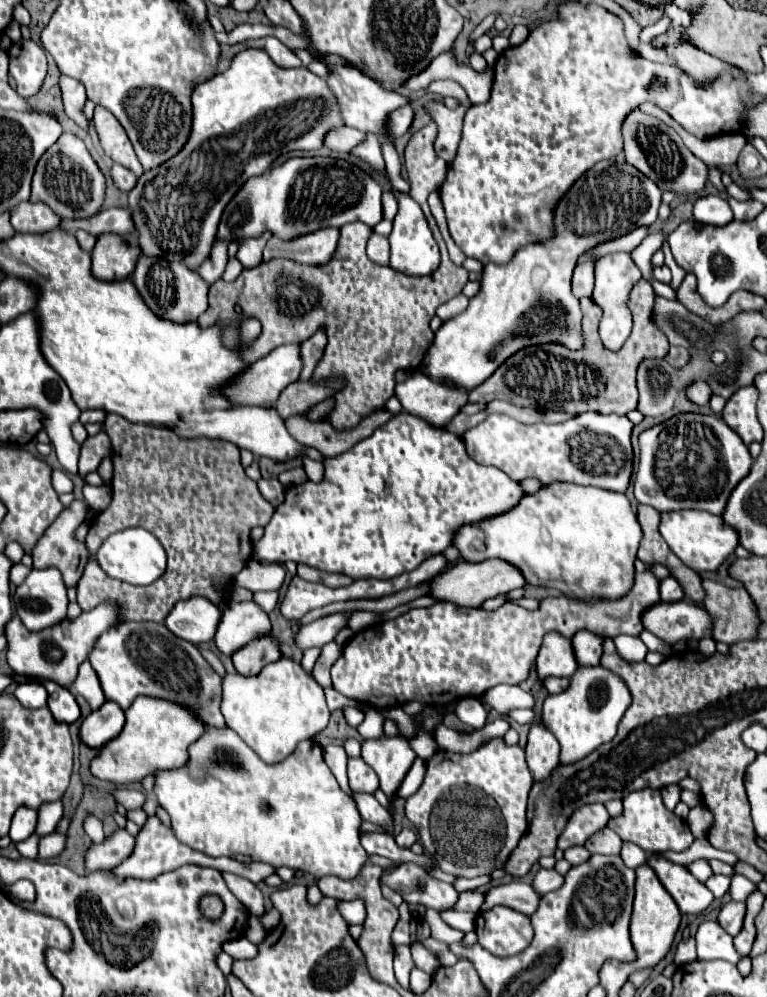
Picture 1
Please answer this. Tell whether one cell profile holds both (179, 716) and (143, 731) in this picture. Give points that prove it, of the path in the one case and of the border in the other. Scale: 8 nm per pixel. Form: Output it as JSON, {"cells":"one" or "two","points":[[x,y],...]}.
{"cells":"one","points":[[174,727]]}

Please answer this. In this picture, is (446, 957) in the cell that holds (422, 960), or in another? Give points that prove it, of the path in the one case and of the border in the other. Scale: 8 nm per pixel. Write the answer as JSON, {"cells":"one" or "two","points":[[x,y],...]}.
{"cells":"two","points":[[421,942],[423,947],[438,957],[440,966]]}

